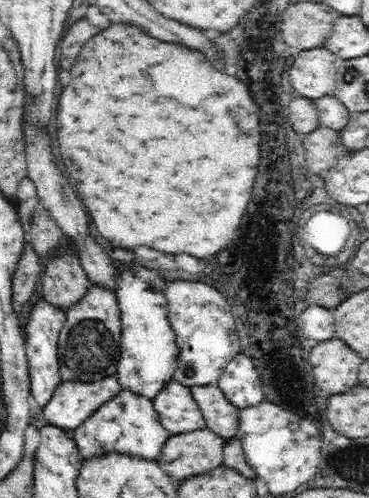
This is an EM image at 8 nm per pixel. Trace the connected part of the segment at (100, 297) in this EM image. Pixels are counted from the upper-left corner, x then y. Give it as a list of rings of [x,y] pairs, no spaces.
[[[94,283],[78,303],[64,312],[66,321],[60,330],[57,347],[62,381],[87,383],[115,376],[121,346],[120,310],[115,291]]]

